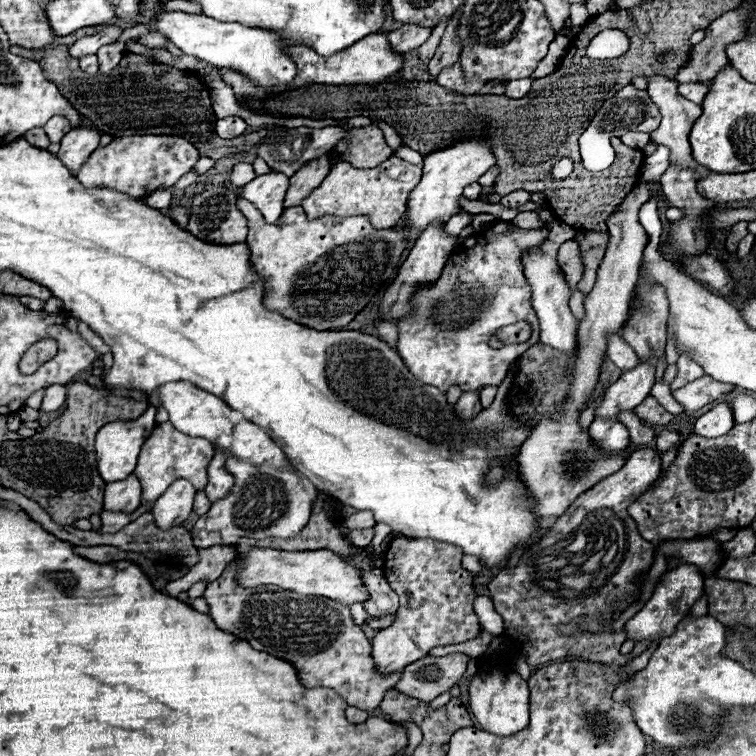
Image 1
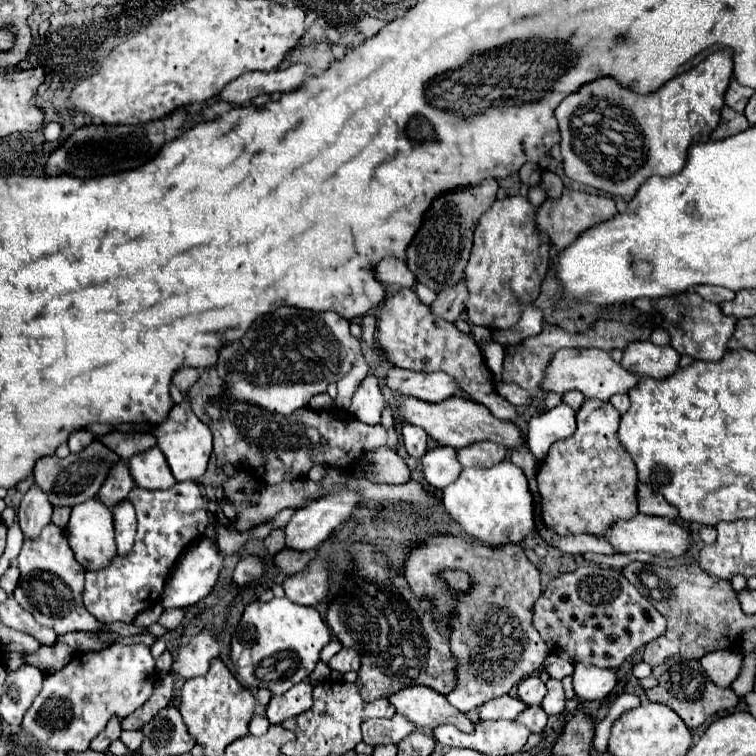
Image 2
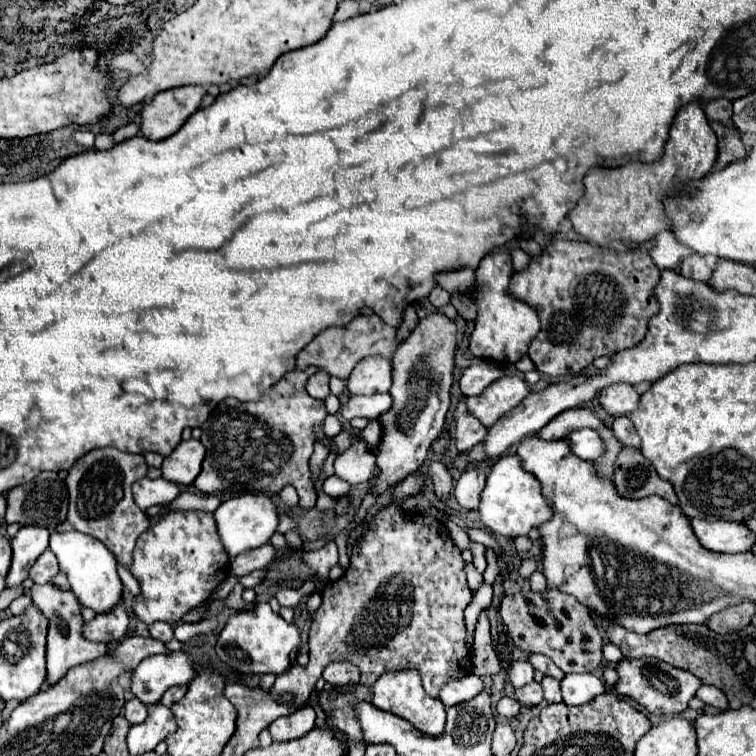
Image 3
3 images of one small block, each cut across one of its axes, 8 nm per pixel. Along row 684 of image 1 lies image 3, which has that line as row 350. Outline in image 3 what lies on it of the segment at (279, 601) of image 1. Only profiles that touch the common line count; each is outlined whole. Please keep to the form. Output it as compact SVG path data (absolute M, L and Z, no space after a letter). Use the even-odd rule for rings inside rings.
M358 316L354 318L346 328L328 328L322 334L318 334L298 356L298 370L304 370L306 366L318 366L330 376L346 380L352 372L352 368L368 358L368 356L382 356L382 358L392 358L394 350L398 348L396 342L396 328L386 324L380 316Z

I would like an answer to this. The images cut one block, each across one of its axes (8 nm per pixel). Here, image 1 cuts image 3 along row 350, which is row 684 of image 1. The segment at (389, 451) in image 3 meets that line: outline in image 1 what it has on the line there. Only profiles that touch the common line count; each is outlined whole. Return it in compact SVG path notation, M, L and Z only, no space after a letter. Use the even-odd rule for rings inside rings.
M448 654L442 658L426 656L406 666L394 688L400 694L430 702L448 692L464 676L468 660L466 654Z

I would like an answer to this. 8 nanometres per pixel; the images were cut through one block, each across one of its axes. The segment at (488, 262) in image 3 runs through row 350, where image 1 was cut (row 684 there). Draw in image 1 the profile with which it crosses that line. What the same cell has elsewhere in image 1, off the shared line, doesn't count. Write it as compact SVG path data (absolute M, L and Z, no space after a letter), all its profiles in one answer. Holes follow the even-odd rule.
M502 668L478 672L470 684L470 710L482 730L496 734L496 736L512 736L528 726L528 684L516 672L504 672Z

